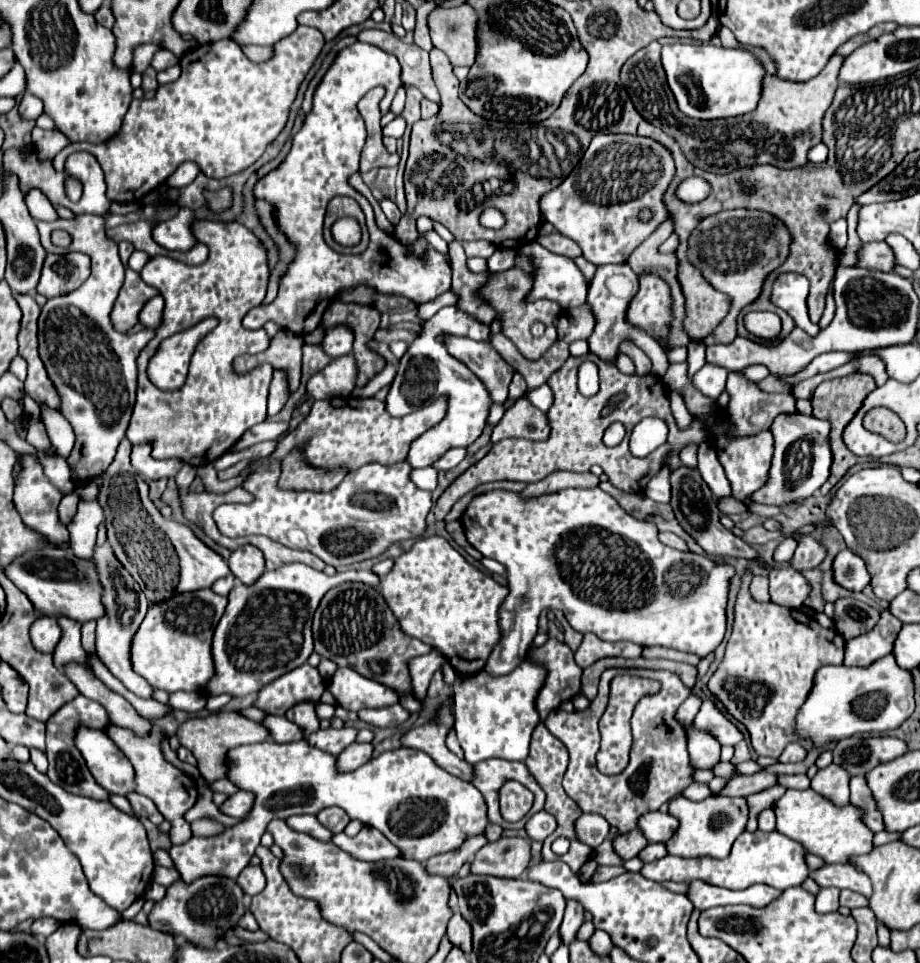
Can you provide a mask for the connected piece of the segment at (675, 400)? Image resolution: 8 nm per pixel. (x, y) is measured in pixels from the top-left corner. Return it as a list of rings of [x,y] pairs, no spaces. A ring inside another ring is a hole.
[[[671,391],[669,393],[669,400],[673,416],[676,418],[678,427],[681,430],[686,429],[692,421],[692,416],[686,408],[683,397],[678,392]]]

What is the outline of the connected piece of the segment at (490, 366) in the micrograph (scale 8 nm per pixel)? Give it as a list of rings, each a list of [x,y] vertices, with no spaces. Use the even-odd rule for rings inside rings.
[[[448,336],[446,346],[452,356],[460,358],[482,380],[494,402],[506,402],[508,384],[514,376],[514,368],[510,368],[490,344],[474,342],[470,338]]]

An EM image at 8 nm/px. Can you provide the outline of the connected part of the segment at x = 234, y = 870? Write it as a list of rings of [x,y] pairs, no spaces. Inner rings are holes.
[[[267,739],[228,750],[226,778],[240,790],[252,792],[254,806],[242,822],[220,834],[192,836],[186,844],[172,846],[170,854],[182,880],[186,884],[202,876],[226,876],[236,880],[254,856],[270,820],[286,820],[294,814],[316,814],[328,806],[340,806],[350,818],[360,820],[364,826],[378,828],[400,850],[402,858],[420,864],[436,854],[460,848],[464,840],[472,836],[484,834],[488,816],[480,790],[444,772],[420,750],[398,748],[384,752],[350,774],[338,772],[334,762],[334,756],[310,748],[308,742],[276,744]]]

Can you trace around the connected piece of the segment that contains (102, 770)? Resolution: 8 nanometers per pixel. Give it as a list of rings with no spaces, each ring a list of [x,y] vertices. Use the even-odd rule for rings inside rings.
[[[80,728],[76,734],[76,746],[92,776],[109,793],[128,796],[136,792],[134,768],[106,732]]]

